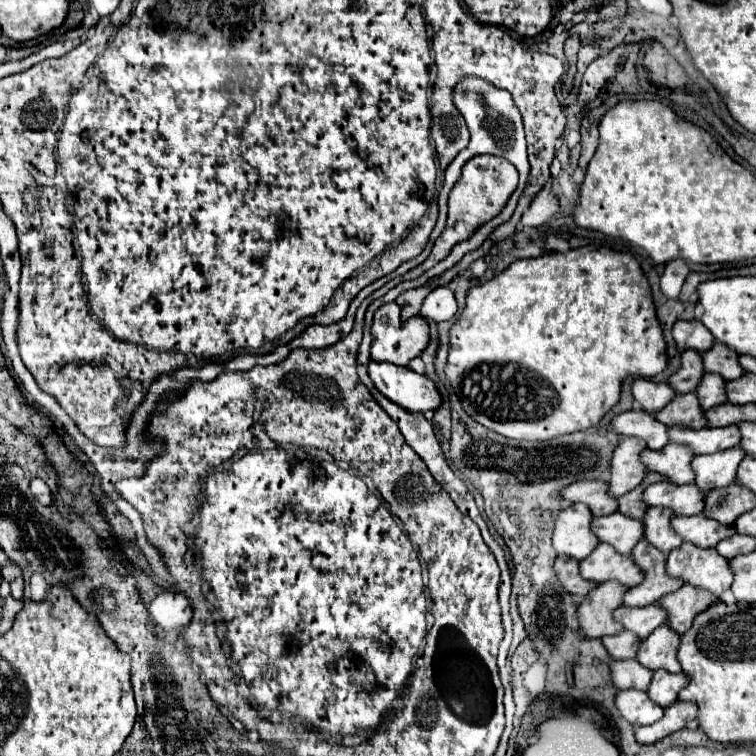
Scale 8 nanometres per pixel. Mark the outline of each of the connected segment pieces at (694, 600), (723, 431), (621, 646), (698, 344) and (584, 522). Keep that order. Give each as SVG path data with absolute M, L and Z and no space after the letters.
M685 583L679 591L665 595L659 601L659 605L663 605L669 613L669 621L667 621L669 627L683 635L685 631L689 631L689 627L693 625L693 619L699 615L699 611L703 613L719 601L721 599L715 599L715 595L711 595L709 591L695 589L691 583Z
M675 425L669 429L669 437L671 441L677 443L685 443L689 445L695 455L707 455L707 453L715 453L721 449L731 449L737 447L741 441L741 433L737 425L731 427L705 427L705 429L689 429L683 425Z
M621 631L619 635L603 637L603 645L613 655L613 659L631 659L641 647L641 639L633 631Z
M697 319L677 321L673 327L673 339L679 349L697 349L701 353L715 343L711 331L707 331L707 327Z
M573 503L557 517L553 531L553 547L559 555L573 559L585 559L599 545L599 539L591 531L593 513L585 503Z

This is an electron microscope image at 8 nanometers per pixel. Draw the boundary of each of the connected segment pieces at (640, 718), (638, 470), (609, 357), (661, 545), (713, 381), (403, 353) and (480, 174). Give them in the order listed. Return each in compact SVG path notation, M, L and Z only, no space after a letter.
M619 691L617 709L633 725L651 725L663 717L663 707L653 703L645 691Z
M625 437L615 449L609 469L609 491L613 497L629 493L645 479L647 469L639 459L643 449L647 449L647 443L637 437Z
M585 245L579 249L571 249L567 253L545 253L535 259L517 259L513 261L503 273L493 277L483 285L475 285L469 289L467 307L461 317L451 327L451 349L447 361L447 377L451 385L457 389L463 409L487 429L509 437L509 439L527 439L527 441L547 441L559 435L583 431L595 427L607 411L611 411L619 403L621 383L629 375L639 377L653 377L665 371L669 365L667 361L667 343L663 339L663 331L657 319L653 295L641 265L631 253L617 253L609 247L599 245Z
M649 507L643 517L645 539L665 553L677 549L683 543L683 539L671 527L673 517L673 511L665 507Z
M705 373L701 385L697 387L697 397L705 411L715 405L723 405L727 401L725 385L727 385L727 381L723 381L723 377L719 377L715 373Z
M387 303L379 307L371 327L373 345L371 345L371 359L373 361L389 361L395 365L407 365L411 359L419 357L429 345L429 325L421 315L415 315L407 321L401 321L401 307L397 303Z
M477 155L477 157L469 159L469 163L463 165L459 181L451 189L447 227L439 237L439 239L447 239L447 255L457 243L467 241L483 223L497 217L501 213L501 209L505 207L505 203L509 201L515 187L517 187L517 171L503 157Z

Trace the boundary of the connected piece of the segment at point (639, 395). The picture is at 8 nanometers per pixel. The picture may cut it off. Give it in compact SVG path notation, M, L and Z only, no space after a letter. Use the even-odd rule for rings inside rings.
M635 379L631 391L633 391L637 405L641 409L645 409L647 413L657 413L669 401L673 401L677 395L667 383L655 383L655 381L647 381L647 379Z

